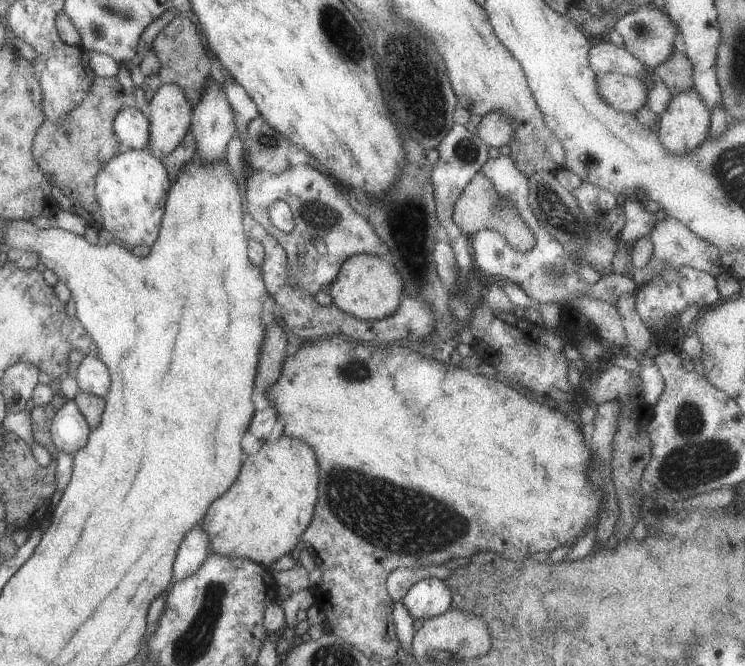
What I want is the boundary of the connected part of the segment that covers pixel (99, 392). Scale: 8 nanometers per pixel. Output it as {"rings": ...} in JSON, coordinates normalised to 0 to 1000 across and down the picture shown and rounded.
{"rings":[[[110,535],[101,559],[103,586],[141,598],[148,578],[148,562],[132,536]]]}

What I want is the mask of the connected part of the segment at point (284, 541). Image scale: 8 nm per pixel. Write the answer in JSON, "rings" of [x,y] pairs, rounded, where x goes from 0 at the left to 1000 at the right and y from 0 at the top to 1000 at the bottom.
{"rings":[[[379,652],[369,664],[354,664],[340,682],[326,686],[325,698],[315,724],[305,739],[290,748],[278,761],[270,796],[278,800],[283,829],[302,838],[332,838],[361,856],[366,844],[380,833],[396,830],[403,820],[403,805],[415,784],[426,754],[426,694],[417,670],[401,658]]]}

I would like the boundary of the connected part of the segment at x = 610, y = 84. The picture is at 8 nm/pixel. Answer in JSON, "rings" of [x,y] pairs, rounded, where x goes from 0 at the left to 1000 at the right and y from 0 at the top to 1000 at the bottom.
{"rings":[[[799,108],[799,129],[804,147],[828,168],[850,171],[867,156],[868,129],[858,117]]]}

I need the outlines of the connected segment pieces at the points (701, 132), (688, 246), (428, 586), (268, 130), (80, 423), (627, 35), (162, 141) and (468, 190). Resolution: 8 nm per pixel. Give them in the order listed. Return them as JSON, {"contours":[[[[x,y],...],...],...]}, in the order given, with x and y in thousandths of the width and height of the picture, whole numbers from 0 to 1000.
{"contours":[[[[933,134],[899,147],[879,191],[885,216],[898,231],[922,231],[950,204],[953,168]]],[[[895,326],[887,332],[882,332],[870,356],[875,363],[875,380],[871,393],[868,393],[863,402],[854,402],[846,407],[846,413],[854,429],[863,429],[863,426],[871,423],[877,414],[882,414],[887,405],[893,405],[895,399],[902,405],[911,405],[911,402],[922,399],[941,408],[946,407],[958,416],[976,407],[976,402],[970,402],[970,396],[968,396],[965,390],[965,381],[961,372],[954,372],[954,366],[941,360],[941,357],[938,357],[936,351],[930,351],[917,333],[911,333],[911,330],[906,330],[906,327]]],[[[572,865],[557,874],[537,902],[552,928],[573,931],[604,913],[605,887],[596,872]]],[[[345,173],[330,186],[332,212],[329,246],[336,257],[377,261],[385,255],[385,228],[391,213],[383,210],[374,198],[364,192],[350,173]]],[[[89,601],[68,629],[66,646],[75,676],[98,685],[117,667],[121,643],[101,605]]],[[[859,9],[854,17],[839,20],[824,38],[826,48],[835,57],[835,69],[863,98],[879,102],[890,93],[895,93],[901,84],[901,75],[906,75],[905,57],[909,41],[895,24],[895,20],[882,11]]],[[[219,126],[197,153],[200,185],[197,219],[213,231],[227,231],[243,216],[246,201],[255,192],[258,162],[246,135],[236,126]]],[[[640,257],[632,266],[632,270],[627,273],[621,287],[611,302],[607,318],[607,329],[611,339],[628,356],[648,344],[662,344],[664,348],[672,351],[681,360],[683,369],[687,369],[693,377],[705,378],[713,375],[718,363],[718,356],[714,347],[707,342],[707,336],[691,318],[689,305],[682,302],[683,294],[681,293],[681,302],[678,305],[670,300],[662,276],[646,257]]]]}

